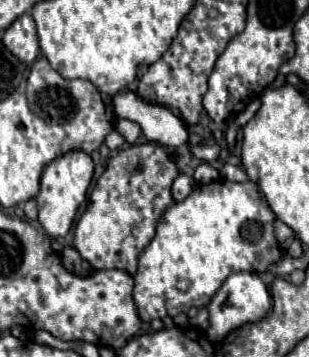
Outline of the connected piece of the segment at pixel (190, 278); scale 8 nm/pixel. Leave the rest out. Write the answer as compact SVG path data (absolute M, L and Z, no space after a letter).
M213 180L209 184L197 184L193 192L167 208L157 224L153 240L139 256L139 268L135 274L133 300L143 322L153 318L167 318L187 312L189 308L203 308L213 294L221 288L225 278L233 272L265 272L269 264L281 258L281 248L273 232L275 214L265 204L255 182L229 182Z

